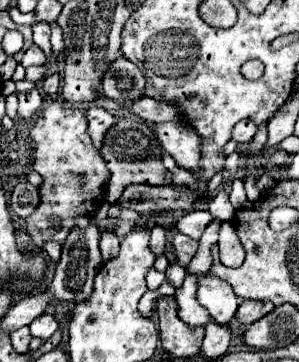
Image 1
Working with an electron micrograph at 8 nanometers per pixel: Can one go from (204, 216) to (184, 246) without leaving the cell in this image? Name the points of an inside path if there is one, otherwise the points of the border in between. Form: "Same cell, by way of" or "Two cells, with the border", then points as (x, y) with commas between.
Two cells, with the border (175, 231), (183, 233), (185, 236), (194, 238), (196, 241), (199, 241)

